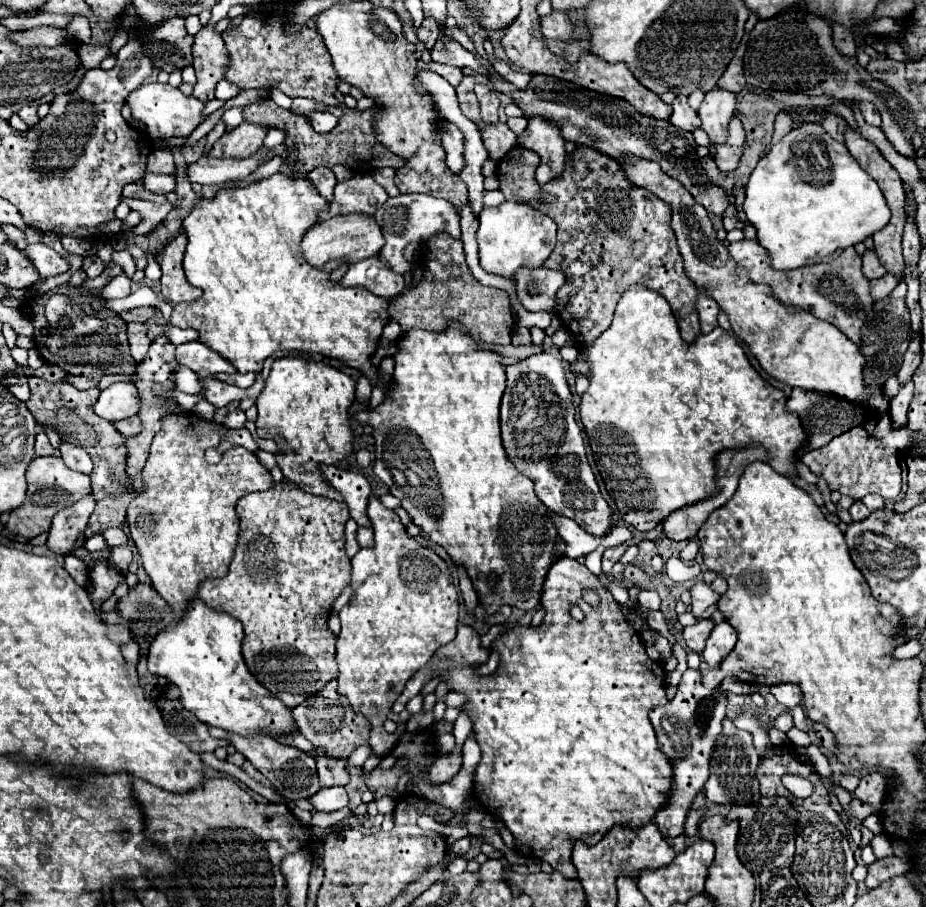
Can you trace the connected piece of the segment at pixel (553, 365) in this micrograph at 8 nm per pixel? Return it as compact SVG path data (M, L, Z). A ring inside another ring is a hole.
M540 352L528 356L512 366L506 366L506 390L502 396L500 408L500 424L502 424L502 444L506 448L508 458L514 466L528 476L536 484L536 496L558 516L566 516L574 520L580 528L584 528L592 536L604 536L612 530L612 510L602 498L592 468L586 460L586 448L582 432L574 420L574 406L572 406L572 392L566 384L562 362L550 354Z

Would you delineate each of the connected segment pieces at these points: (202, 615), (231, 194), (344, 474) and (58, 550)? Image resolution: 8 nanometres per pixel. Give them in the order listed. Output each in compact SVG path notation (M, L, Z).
M192 600L184 618L180 622L174 622L164 632L160 632L152 642L148 656L148 670L176 684L180 688L182 706L208 726L218 726L226 732L234 732L244 738L260 736L260 734L268 738L280 738L298 732L292 710L284 706L276 696L272 696L266 688L262 688L262 684L258 684L258 680L246 668L246 662L242 658L242 640L244 640L244 630L238 620L214 612L202 600Z
M282 174L250 182L244 188L222 190L214 200L200 198L200 204L188 218L184 218L184 232L188 236L184 272L188 282L204 292L204 304L178 304L172 312L170 324L198 330L200 342L234 364L240 374L262 372L264 360L278 350L300 350L342 360L346 366L360 370L362 376L376 386L380 370L370 362L370 358L378 350L382 328L390 322L388 300L374 296L366 288L346 288L340 282L332 282L328 272L312 268L304 260L300 240L320 222L318 212L322 210L328 210L328 202L314 190L308 178L294 180Z
M324 466L322 474L344 496L344 502L346 502L354 522L358 526L370 528L366 506L368 506L368 500L372 496L372 488L370 488L368 480L362 474L356 474L356 472L350 472L350 470L342 470L338 466Z
M88 494L82 500L78 500L78 504L58 512L58 516L54 516L52 520L46 546L60 556L68 556L74 550L82 548L86 542L84 530L94 508L96 508L96 500L92 498L92 494Z

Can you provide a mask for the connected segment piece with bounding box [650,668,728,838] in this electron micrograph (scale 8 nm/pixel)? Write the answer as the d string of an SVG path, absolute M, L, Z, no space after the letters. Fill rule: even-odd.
M688 668L682 674L676 696L666 706L658 706L650 710L650 722L656 730L660 750L670 758L674 768L670 802L662 810L658 810L654 818L660 834L666 838L684 834L686 814L708 778L710 752L714 748L714 740L722 732L722 716L726 716L726 704L728 700L720 694L720 690L706 690L702 686L700 670Z

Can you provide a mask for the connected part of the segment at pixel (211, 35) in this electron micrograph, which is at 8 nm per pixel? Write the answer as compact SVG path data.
M204 26L194 36L194 70L198 76L198 82L194 86L194 96L202 102L208 102L214 98L216 84L224 78L230 60L228 50L224 46L224 40L220 34L214 32L214 26Z

